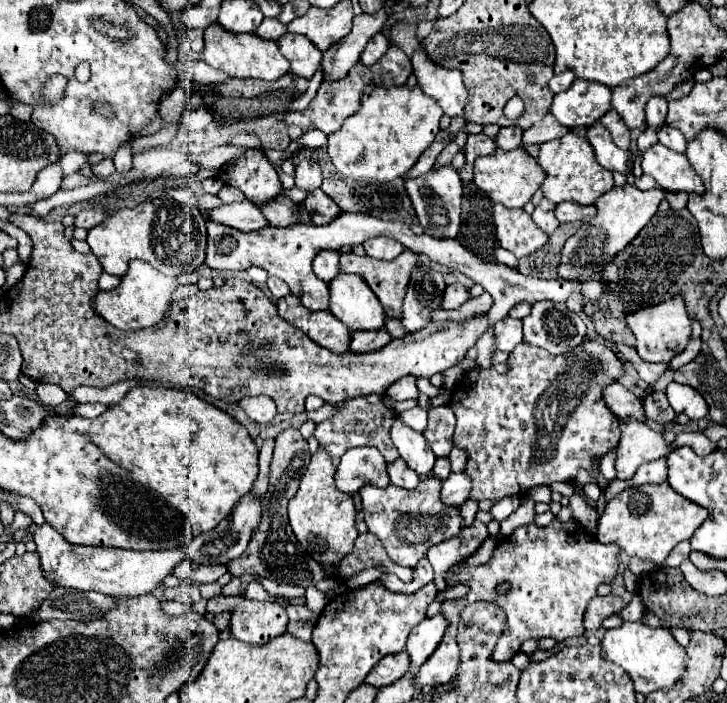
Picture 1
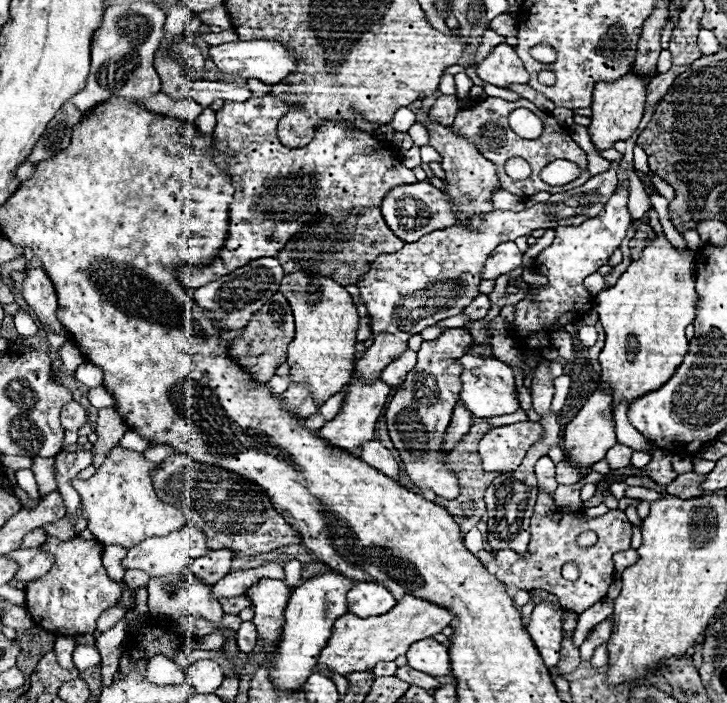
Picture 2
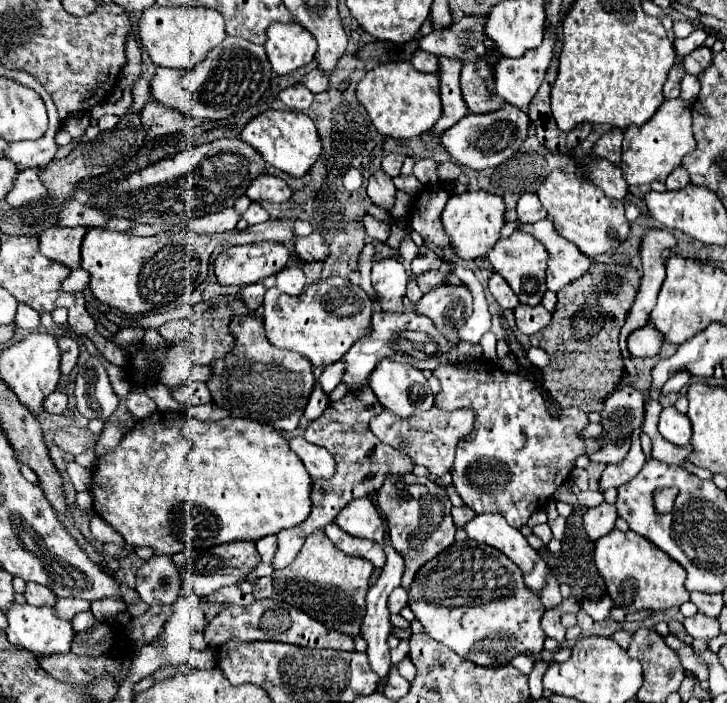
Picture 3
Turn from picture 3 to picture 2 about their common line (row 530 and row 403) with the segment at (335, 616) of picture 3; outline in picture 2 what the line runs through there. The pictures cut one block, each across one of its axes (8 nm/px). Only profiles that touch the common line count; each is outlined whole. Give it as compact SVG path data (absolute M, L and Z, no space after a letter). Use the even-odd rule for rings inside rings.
M302 272L286 274L280 284L280 292L288 298L294 320L296 336L288 346L288 360L292 384L306 382L310 396L324 404L330 396L338 394L352 378L356 360L356 332L358 312L344 286L322 276L304 276Z

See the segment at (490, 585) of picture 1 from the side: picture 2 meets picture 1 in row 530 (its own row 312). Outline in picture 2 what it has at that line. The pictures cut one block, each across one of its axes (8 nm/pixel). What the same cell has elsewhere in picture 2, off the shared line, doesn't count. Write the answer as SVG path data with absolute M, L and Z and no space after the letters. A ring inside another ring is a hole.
M618 186L614 196L610 196L610 200L606 202L600 216L586 220L580 226L554 228L556 230L554 242L548 248L544 248L534 260L538 274L546 276L548 284L542 286L542 290L534 290L534 284L528 284L526 288L528 296L516 304L514 328L510 330L510 336L514 338L516 348L520 352L526 354L552 346L550 342L552 332L564 330L566 324L572 324L575 311L577 321L590 309L590 302L594 300L594 296L584 288L582 282L586 276L598 272L600 266L608 264L608 258L624 240L626 230L630 226L630 214L626 202L628 202L628 190L626 188L622 190Z

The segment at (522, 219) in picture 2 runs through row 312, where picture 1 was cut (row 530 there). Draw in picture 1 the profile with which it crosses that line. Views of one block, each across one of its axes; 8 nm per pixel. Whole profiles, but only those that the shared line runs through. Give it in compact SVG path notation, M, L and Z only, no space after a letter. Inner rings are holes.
M426 476L420 480L416 490L402 490L394 484L386 488L366 486L362 488L362 504L364 504L364 520L368 530L380 538L388 556L400 564L414 568L418 560L422 560L434 544L452 538L460 532L460 514L458 508L446 506L440 502L440 486L442 480L436 476Z

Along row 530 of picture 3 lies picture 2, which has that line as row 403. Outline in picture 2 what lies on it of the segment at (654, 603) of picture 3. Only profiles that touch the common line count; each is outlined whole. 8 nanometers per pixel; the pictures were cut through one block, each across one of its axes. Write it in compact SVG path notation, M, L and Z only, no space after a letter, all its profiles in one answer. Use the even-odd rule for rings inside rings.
M656 236L642 250L640 260L632 262L618 278L616 286L596 296L594 310L600 314L606 332L606 346L600 352L600 378L612 396L612 412L622 400L632 404L642 392L662 388L682 364L688 352L684 328L696 318L694 272L694 258L680 254L666 238Z

